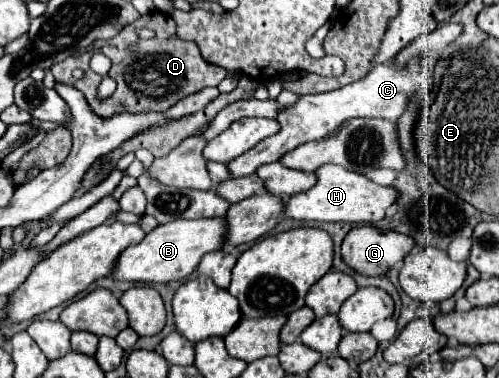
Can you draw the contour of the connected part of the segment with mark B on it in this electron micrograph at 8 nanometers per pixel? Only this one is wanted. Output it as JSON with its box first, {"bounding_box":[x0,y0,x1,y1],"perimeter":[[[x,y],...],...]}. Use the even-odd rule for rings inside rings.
{"bounding_box":[111,219,223,283],"perimeter":[[[175,219],[163,225],[157,225],[149,231],[139,245],[125,249],[111,269],[113,279],[117,281],[135,281],[135,283],[169,283],[187,277],[199,265],[201,257],[209,251],[221,249],[223,239],[223,219]]]}

